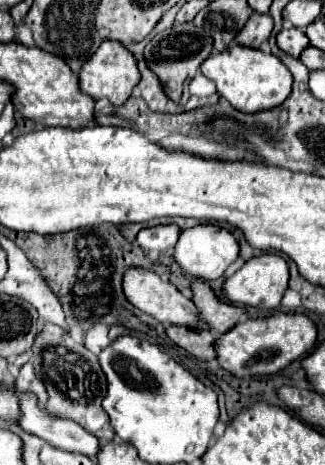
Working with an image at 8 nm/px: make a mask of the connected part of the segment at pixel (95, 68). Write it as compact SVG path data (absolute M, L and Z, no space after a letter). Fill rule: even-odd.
M105 41L97 49L97 53L85 61L79 73L79 85L83 93L87 93L93 99L107 97L113 105L123 105L139 81L141 81L141 73L139 73L135 55L123 43L117 43L117 41Z

